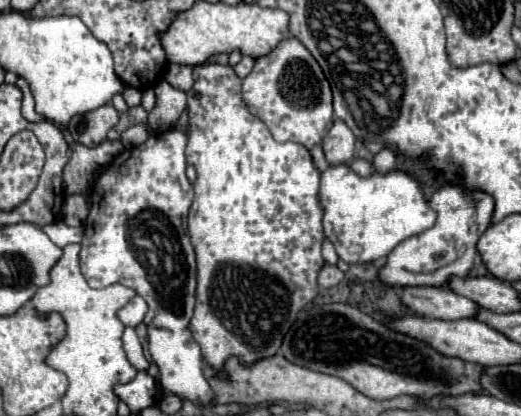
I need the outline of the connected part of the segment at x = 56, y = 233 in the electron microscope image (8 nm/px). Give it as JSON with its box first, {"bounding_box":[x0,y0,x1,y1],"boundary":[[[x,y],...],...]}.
{"bounding_box":[43,220,83,248],"boundary":[[[63,220],[47,224],[47,226],[43,226],[43,230],[59,248],[65,248],[71,242],[81,242],[83,240],[83,230],[81,228],[71,228]]]}

